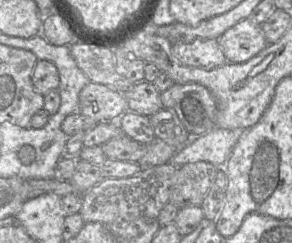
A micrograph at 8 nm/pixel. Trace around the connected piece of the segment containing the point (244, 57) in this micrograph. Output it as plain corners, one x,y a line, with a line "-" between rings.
247,18
223,33
218,43
227,62
244,63
268,45
260,25

